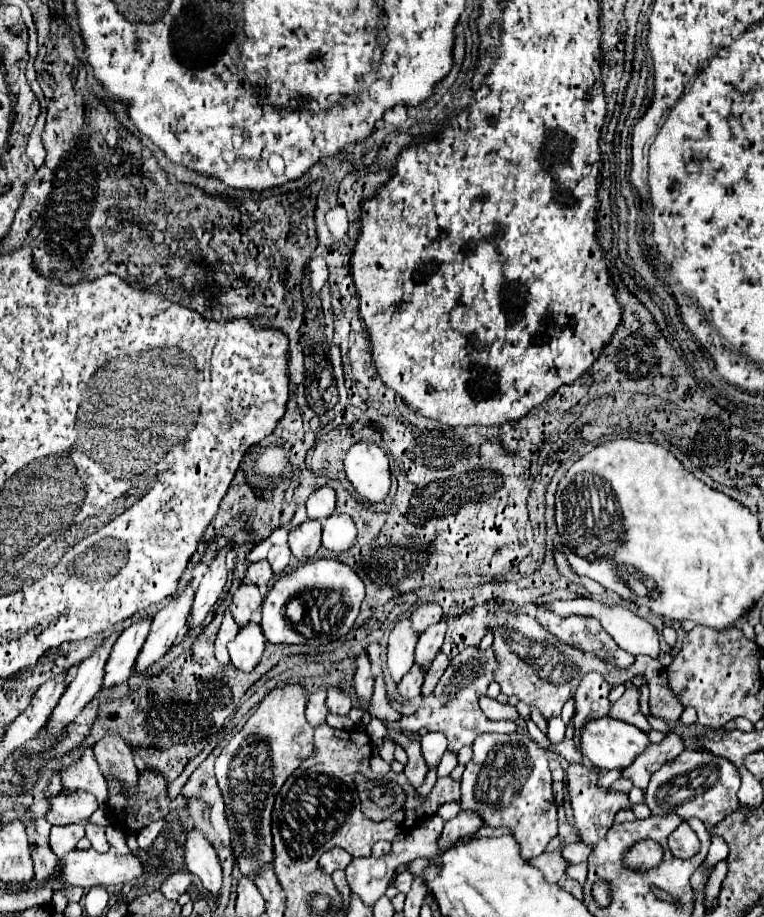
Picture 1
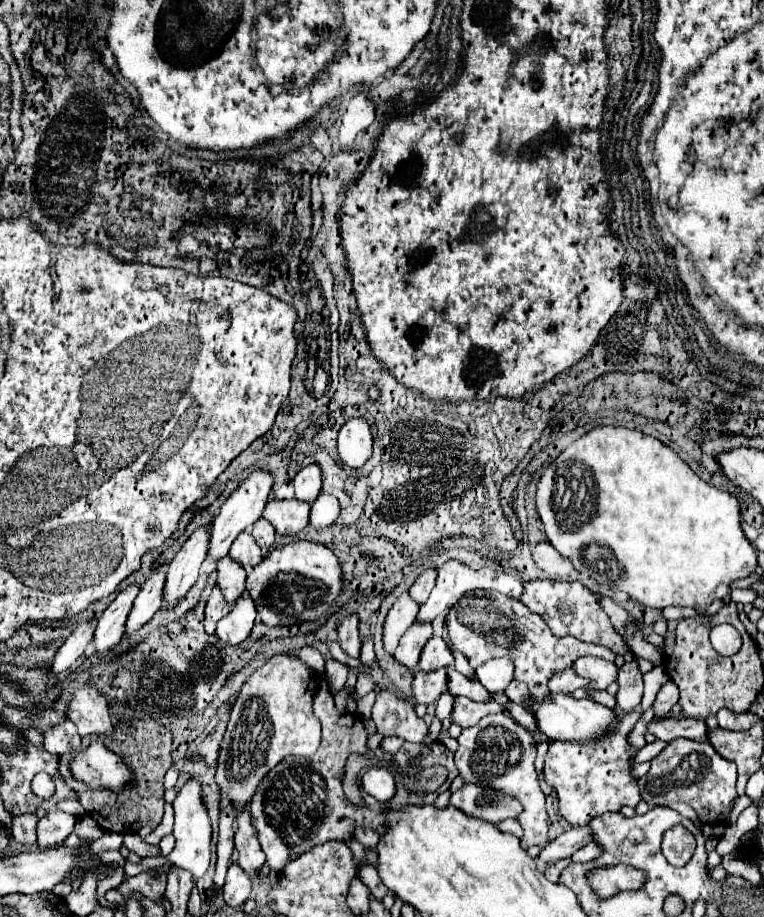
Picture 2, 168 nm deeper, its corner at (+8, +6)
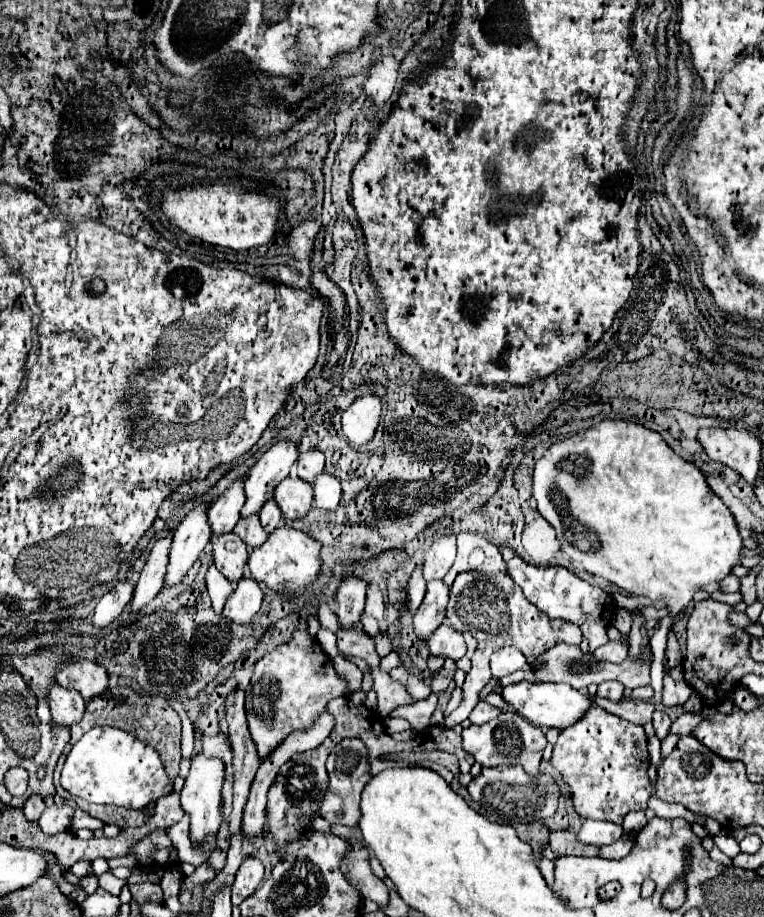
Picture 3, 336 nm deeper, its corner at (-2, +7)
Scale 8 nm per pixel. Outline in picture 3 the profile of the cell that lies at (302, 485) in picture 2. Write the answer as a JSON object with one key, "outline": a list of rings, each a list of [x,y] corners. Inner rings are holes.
{"outline":[[[308,450],[302,452],[298,458],[298,476],[308,482],[314,484],[316,476],[324,472],[324,454],[318,450]]]}

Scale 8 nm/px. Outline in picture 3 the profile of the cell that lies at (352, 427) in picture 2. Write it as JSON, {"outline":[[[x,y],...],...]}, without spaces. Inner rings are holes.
{"outline":[[[364,394],[342,414],[342,430],[352,446],[366,446],[378,426],[380,418],[380,398],[374,394]]]}

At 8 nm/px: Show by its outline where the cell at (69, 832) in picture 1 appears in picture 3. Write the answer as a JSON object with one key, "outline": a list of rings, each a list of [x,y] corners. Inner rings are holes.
{"outline":[[[50,806],[42,812],[38,826],[44,834],[60,834],[68,832],[72,826],[74,808],[72,806]]]}

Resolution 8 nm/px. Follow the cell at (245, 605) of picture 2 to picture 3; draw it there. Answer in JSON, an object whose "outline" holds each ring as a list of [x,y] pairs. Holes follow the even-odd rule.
{"outline":[[[244,576],[236,590],[232,592],[230,596],[230,602],[226,602],[226,608],[224,608],[224,616],[228,620],[232,620],[234,624],[242,624],[242,626],[248,626],[252,622],[252,618],[258,614],[260,606],[262,606],[262,590],[260,586],[250,580],[250,576]]]}

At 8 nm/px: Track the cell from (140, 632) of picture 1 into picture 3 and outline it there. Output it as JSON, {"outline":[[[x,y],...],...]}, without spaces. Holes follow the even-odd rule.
{"outline":[[[206,506],[194,508],[176,528],[164,576],[166,588],[182,582],[184,574],[192,568],[192,564],[198,560],[198,556],[210,542],[210,524],[206,520],[206,510]]]}

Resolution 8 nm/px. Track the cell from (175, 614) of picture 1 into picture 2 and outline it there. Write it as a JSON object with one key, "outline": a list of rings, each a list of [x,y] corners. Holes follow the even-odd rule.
{"outline":[[[202,525],[188,537],[188,541],[176,553],[168,569],[164,607],[174,607],[176,601],[182,599],[194,585],[194,581],[198,579],[200,565],[208,555],[208,541],[210,541],[208,525]]]}

